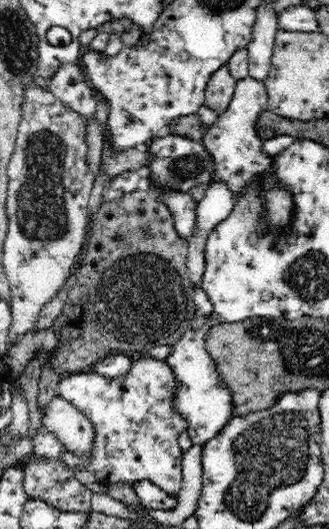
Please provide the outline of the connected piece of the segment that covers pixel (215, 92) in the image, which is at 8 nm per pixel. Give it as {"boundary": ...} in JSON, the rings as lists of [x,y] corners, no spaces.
{"boundary":[[[224,64],[223,67],[217,69],[211,75],[205,91],[205,105],[220,115],[228,107],[237,81],[238,80],[231,75],[229,65]]]}

